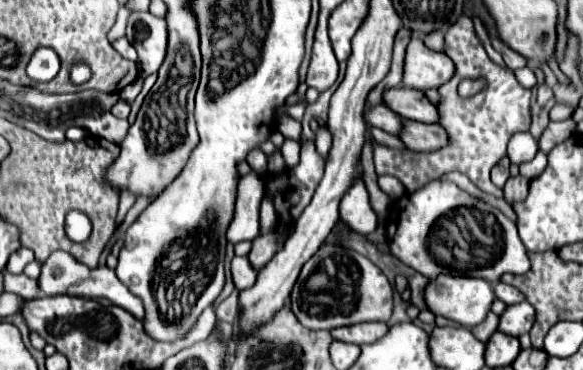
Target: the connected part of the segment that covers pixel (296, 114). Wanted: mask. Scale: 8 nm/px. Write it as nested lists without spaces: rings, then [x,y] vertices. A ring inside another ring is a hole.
[[[303,83],[303,85],[301,85],[301,101],[299,101],[297,105],[291,105],[291,107],[287,107],[287,113],[289,113],[293,119],[297,119],[297,121],[301,121],[301,119],[303,119],[303,115],[305,115],[305,109],[307,109],[305,91],[307,91],[307,85]]]

